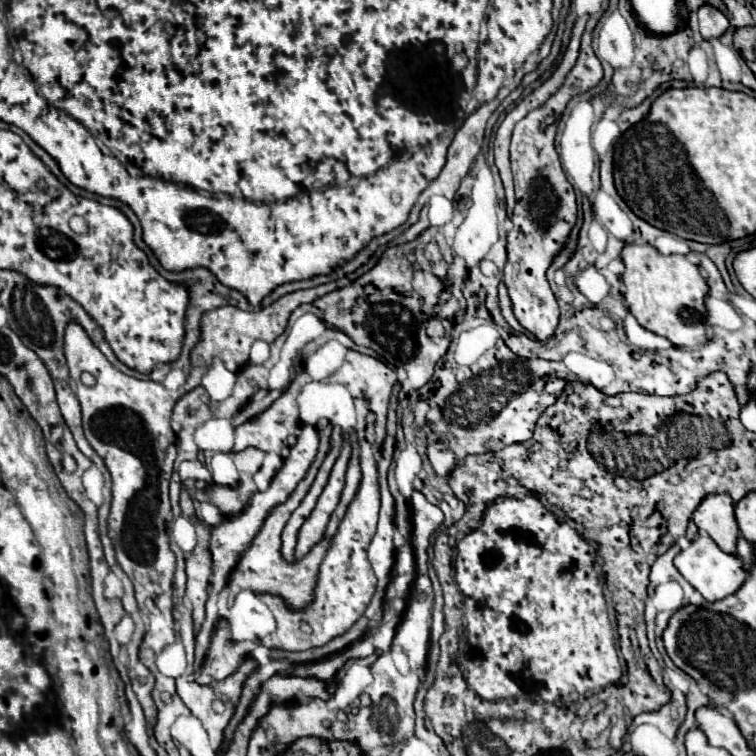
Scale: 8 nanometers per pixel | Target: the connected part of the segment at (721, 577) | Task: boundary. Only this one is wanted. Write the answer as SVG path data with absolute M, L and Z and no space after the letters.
M701 534L699 540L691 542L691 546L689 546L687 550L679 552L677 558L675 558L675 566L677 566L677 570L681 572L681 576L683 576L695 590L699 590L701 596L703 596L707 602L717 602L717 600L723 600L725 596L731 596L733 592L737 592L737 590L741 588L741 584L743 584L745 578L747 578L745 570L741 568L741 558L721 552L719 546L717 546L707 534Z

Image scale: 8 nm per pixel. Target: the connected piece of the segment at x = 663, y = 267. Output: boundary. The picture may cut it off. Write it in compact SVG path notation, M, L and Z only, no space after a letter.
M627 244L621 258L625 262L625 272L621 276L625 284L625 300L637 322L647 330L665 336L679 348L695 348L703 344L707 338L705 296L709 286L699 274L699 268L691 264L687 256L663 256L651 244Z

